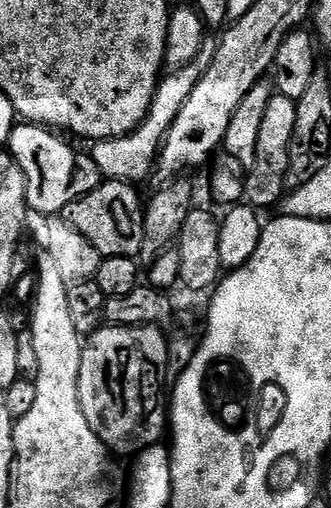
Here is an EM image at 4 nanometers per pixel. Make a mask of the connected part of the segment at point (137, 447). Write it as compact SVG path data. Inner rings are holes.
M104 325L83 344L78 397L90 429L109 452L135 457L165 438L166 411L160 408L160 390L168 373L169 336L160 330L156 325Z

